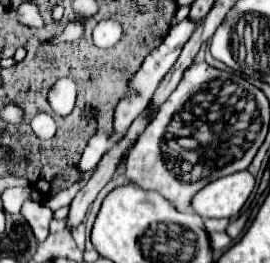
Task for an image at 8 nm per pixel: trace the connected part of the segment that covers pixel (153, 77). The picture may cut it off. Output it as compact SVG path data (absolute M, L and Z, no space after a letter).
M185 18L181 24L177 24L177 26L167 34L167 38L163 40L161 46L153 48L153 52L147 54L147 58L143 60L141 68L133 74L133 78L131 78L129 84L127 84L127 86L129 86L129 92L125 94L125 98L123 98L123 100L117 104L117 108L115 108L115 114L113 114L113 132L123 134L123 132L131 126L131 122L147 108L147 104L151 102L153 92L157 90L157 86L159 86L159 82L163 80L163 76L173 68L175 60L179 58L179 54L181 54L181 50L183 50L183 44L189 40L189 36L191 36L193 30L195 30L195 22L191 22L189 18Z

